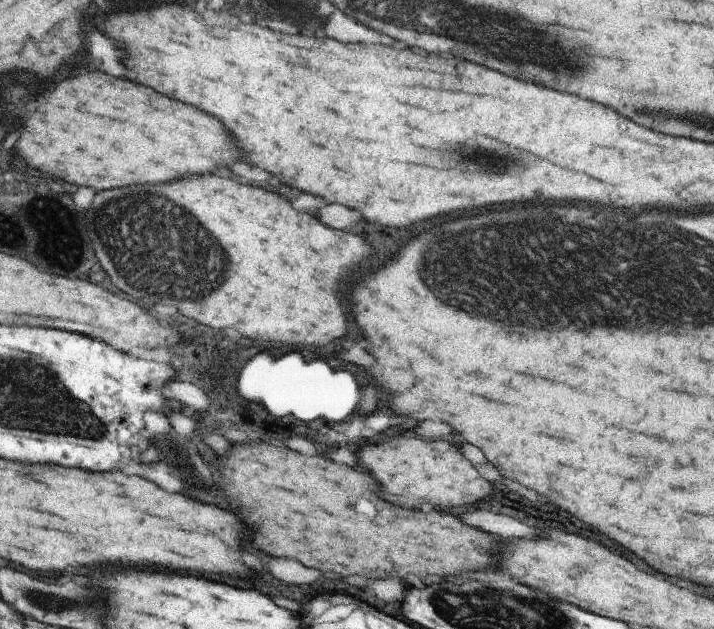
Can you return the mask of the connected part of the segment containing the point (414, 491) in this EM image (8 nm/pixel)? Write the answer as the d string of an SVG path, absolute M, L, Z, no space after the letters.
M395 436L391 438L389 454L387 442L383 442L375 444L373 448L371 444L361 448L357 456L369 472L375 472L377 482L383 486L381 496L387 502L395 502L405 508L419 508L421 504L431 504L435 508L457 508L479 502L491 494L491 484L479 476L477 468L467 462L457 450L457 446L453 446L451 442L431 442L423 438Z

